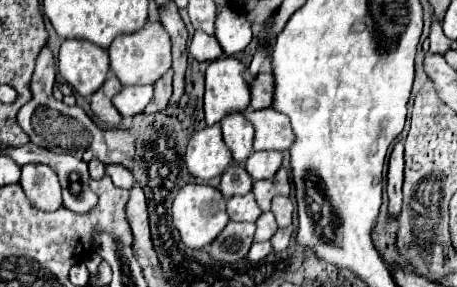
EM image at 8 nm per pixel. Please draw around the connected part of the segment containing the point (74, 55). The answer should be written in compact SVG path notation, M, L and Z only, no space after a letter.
M65 40L59 50L59 74L83 98L99 90L109 72L107 50L87 40Z

